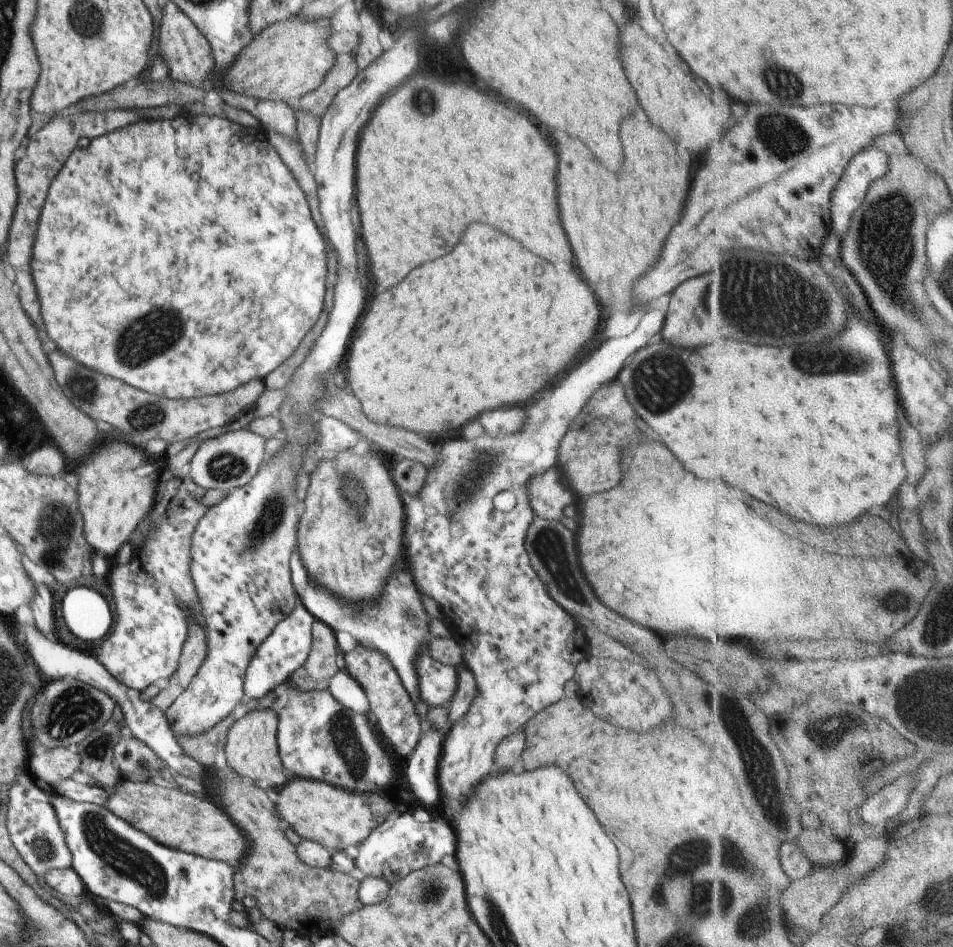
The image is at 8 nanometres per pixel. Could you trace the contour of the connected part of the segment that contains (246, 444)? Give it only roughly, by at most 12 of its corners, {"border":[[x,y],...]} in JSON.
{"border":[[247,428],[200,444],[188,476],[206,491],[252,480],[265,437]]}

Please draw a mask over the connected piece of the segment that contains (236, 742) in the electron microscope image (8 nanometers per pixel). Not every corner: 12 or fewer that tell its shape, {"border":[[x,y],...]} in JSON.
{"border":[[242,714],[224,756],[252,783],[291,781],[279,757],[278,716]]}

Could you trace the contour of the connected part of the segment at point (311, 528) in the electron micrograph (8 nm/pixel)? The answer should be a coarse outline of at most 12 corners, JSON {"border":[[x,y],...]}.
{"border":[[373,452],[322,458],[297,531],[348,602],[400,563],[402,494]]}

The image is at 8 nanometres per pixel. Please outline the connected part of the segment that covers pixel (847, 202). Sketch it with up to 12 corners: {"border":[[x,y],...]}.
{"border":[[877,146],[862,150],[832,198],[833,234],[844,238],[870,184],[892,168]]}

